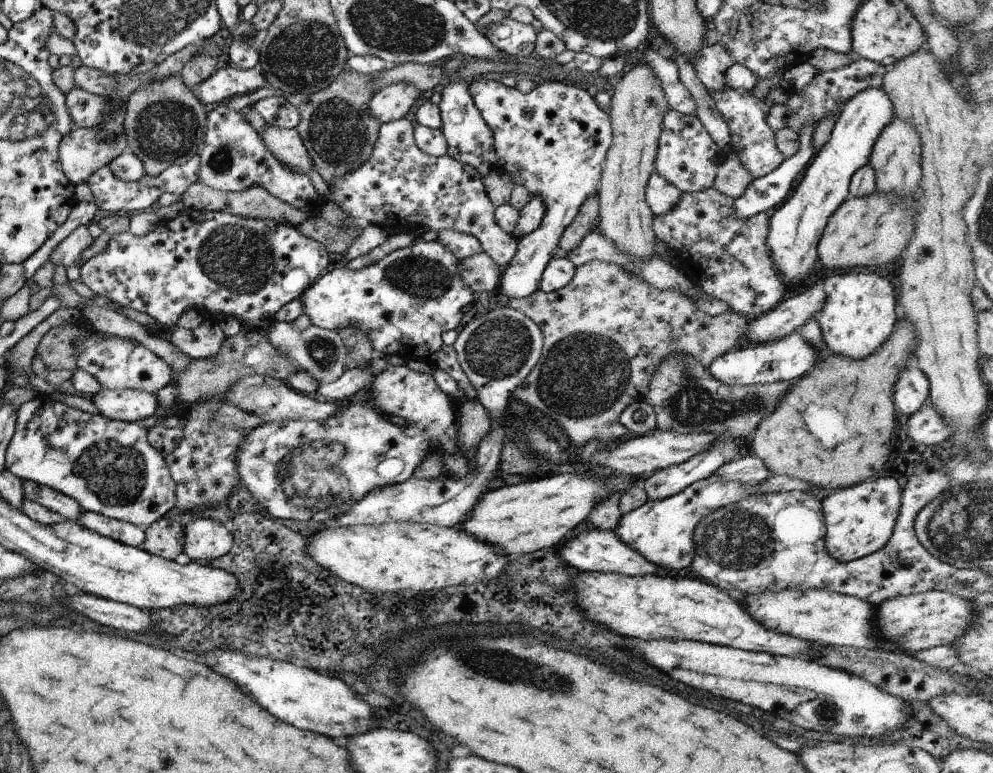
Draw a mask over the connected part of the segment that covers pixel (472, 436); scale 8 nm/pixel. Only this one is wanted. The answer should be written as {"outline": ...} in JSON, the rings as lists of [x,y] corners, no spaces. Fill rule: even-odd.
{"outline":[[[466,400],[460,405],[457,441],[462,452],[472,461],[482,437],[491,427],[491,418],[485,406],[478,400]]]}

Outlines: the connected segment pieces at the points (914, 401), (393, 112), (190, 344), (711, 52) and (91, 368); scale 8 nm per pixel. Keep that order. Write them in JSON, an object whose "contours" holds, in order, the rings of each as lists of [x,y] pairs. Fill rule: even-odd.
{"contours":[[[[914,362],[900,371],[898,380],[893,386],[893,401],[898,413],[904,416],[904,419],[918,412],[920,408],[929,402],[930,387],[928,377],[915,365]]],[[[404,81],[382,87],[369,102],[370,112],[381,124],[401,119],[410,112],[420,92],[412,83]]],[[[204,320],[195,329],[186,330],[174,327],[171,333],[171,343],[178,346],[191,359],[210,359],[222,348],[226,335],[216,322]]],[[[720,43],[702,47],[694,58],[697,77],[708,91],[723,91],[726,71],[736,64],[730,49]]],[[[97,334],[79,347],[77,367],[89,372],[107,389],[134,389],[152,393],[171,384],[172,368],[156,354],[134,340],[126,340],[110,334]]]]}

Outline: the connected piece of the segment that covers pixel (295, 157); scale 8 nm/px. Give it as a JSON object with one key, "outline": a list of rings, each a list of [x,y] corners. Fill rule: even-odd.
{"outline":[[[268,125],[265,130],[257,132],[266,148],[279,163],[288,167],[293,173],[308,176],[314,169],[313,160],[310,158],[300,133],[294,129],[280,128]]]}

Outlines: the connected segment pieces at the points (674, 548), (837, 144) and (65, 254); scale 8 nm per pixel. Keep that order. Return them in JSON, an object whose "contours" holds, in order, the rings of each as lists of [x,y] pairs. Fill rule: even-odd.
{"contours":[[[[712,475],[696,481],[670,498],[655,501],[648,499],[640,508],[623,514],[614,532],[624,544],[648,562],[655,564],[661,573],[683,574],[691,566],[695,549],[693,534],[699,520],[703,520],[703,516],[709,515],[715,508],[737,503],[746,496],[759,494],[757,484],[723,481]]],[[[869,88],[848,99],[838,115],[830,138],[815,153],[805,168],[804,178],[800,180],[800,184],[796,186],[794,193],[769,218],[769,233],[766,237],[766,246],[775,270],[786,284],[786,290],[792,290],[790,287],[794,288],[794,284],[802,283],[804,285],[804,280],[810,276],[810,272],[812,272],[812,268],[816,264],[818,241],[824,232],[828,219],[848,199],[852,175],[859,168],[868,164],[876,139],[880,136],[882,129],[892,122],[893,118],[893,104],[882,88]]],[[[80,224],[56,247],[48,261],[65,270],[68,280],[78,281],[81,278],[80,256],[84,256],[93,241],[88,225]]]]}

